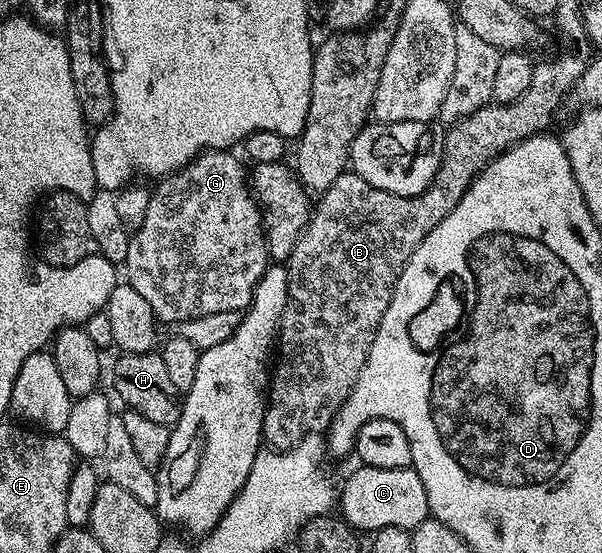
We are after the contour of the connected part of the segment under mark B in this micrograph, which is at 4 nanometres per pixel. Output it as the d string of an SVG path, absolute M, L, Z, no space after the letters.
M564 53L561 57L556 57L553 61L535 62L536 70L534 71L534 79L530 79L530 87L518 99L514 99L505 105L493 103L482 107L478 111L474 111L474 115L466 115L466 119L461 121L453 121L447 126L446 132L443 134L444 150L442 151L442 163L438 169L438 175L434 177L430 183L430 187L426 191L422 191L413 197L403 197L402 195L394 195L390 191L382 191L378 187L370 187L370 183L366 183L366 179L362 179L357 173L346 171L338 179L334 179L334 183L330 183L330 187L325 193L319 194L317 203L311 210L308 223L304 230L300 233L300 238L296 240L296 244L292 246L292 253L288 256L286 268L288 271L288 298L286 299L286 307L282 311L282 319L280 320L280 332L278 334L278 352L274 357L274 368L270 373L270 388L266 394L266 408L264 411L264 436L263 440L268 441L273 450L283 451L292 449L302 439L313 435L320 435L327 430L328 426L336 418L336 412L346 404L348 397L352 393L352 388L358 383L358 375L362 375L362 367L366 367L366 359L370 347L374 343L374 335L378 331L378 327L382 323L382 315L386 315L386 311L390 307L390 299L396 290L398 279L402 275L402 271L406 267L406 263L414 255L414 251L422 243L422 239L426 239L426 235L430 235L430 231L434 231L434 227L438 223L442 223L442 219L446 219L446 215L450 215L450 211L454 211L454 207L458 207L458 203L462 199L462 195L466 195L466 191L472 185L472 180L490 164L495 157L501 157L504 152L510 147L514 147L518 142L524 141L528 137L535 137L543 134L544 129L552 121L552 116L560 109L560 104L564 101L564 96L567 98L571 94L576 81L584 74L586 57L580 53Z

